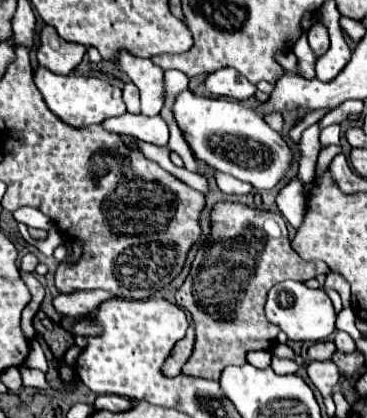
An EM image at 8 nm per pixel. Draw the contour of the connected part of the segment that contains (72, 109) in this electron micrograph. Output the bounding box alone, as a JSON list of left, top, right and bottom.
[34,67,124,127]

